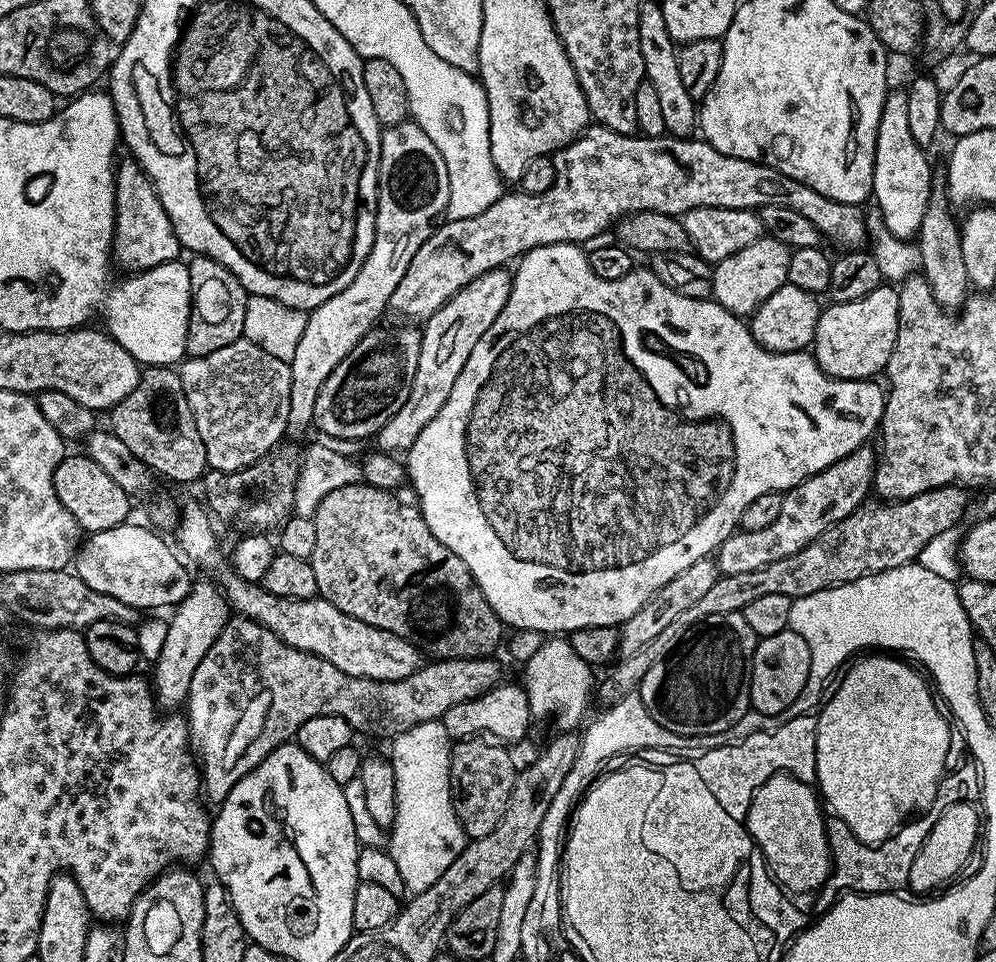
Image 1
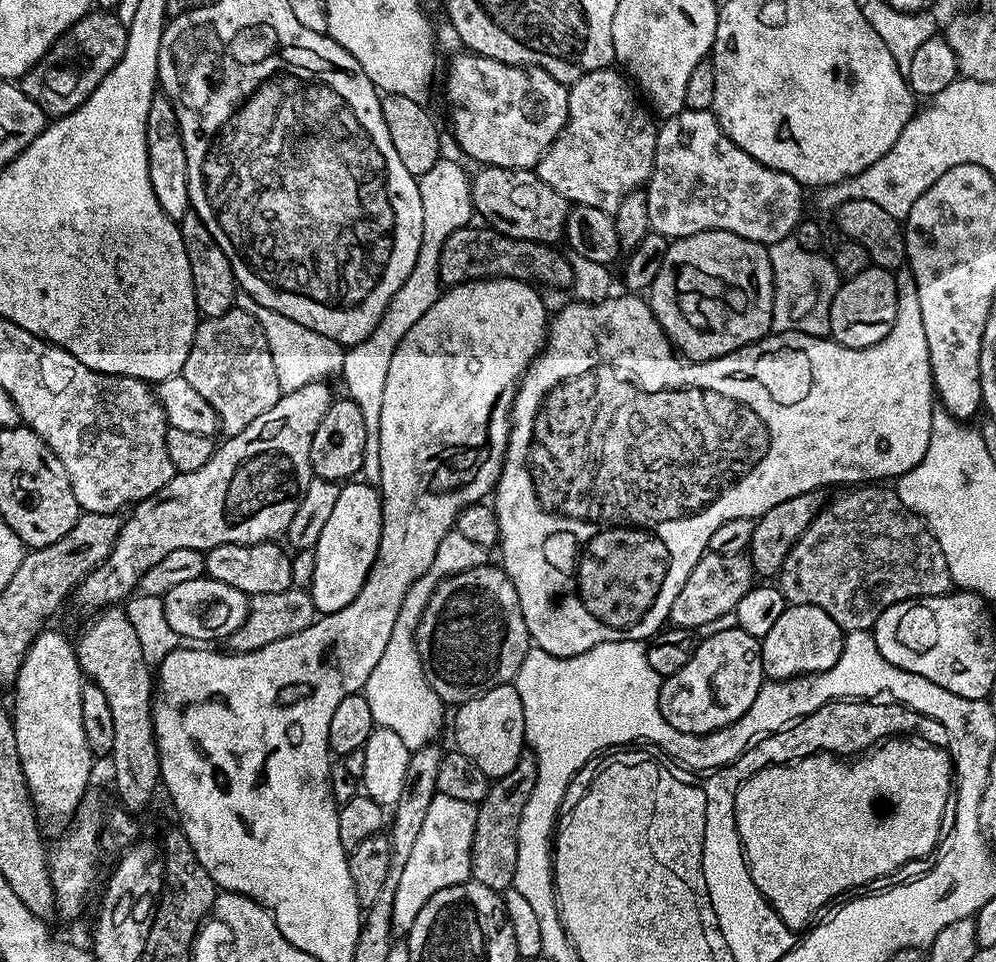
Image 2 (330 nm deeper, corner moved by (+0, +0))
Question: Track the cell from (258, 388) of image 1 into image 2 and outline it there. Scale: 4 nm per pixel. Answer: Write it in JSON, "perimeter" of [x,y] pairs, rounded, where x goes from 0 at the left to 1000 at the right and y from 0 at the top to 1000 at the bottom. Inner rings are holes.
{"perimeter":[[[236,318],[227,326],[211,328],[198,336],[183,390],[211,418],[221,437],[221,445],[229,453],[247,447],[259,430],[267,430],[283,411],[263,339],[252,326]]]}

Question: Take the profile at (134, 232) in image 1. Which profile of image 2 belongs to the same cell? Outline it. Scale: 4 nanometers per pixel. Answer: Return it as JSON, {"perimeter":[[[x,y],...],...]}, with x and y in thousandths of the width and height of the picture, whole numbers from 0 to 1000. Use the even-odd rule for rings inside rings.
{"perimeter":[[[158,98],[151,106],[151,119],[147,119],[147,160],[149,161],[149,176],[151,177],[151,193],[155,193],[155,206],[159,206],[159,214],[171,228],[180,231],[192,217],[191,193],[189,192],[189,178],[187,177],[187,156],[181,142],[179,119],[175,119],[175,110],[169,101]]]}

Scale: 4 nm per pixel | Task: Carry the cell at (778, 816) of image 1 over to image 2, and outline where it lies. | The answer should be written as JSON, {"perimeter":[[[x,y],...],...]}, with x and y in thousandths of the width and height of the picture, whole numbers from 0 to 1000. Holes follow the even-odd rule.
{"perimeter":[[[904,763],[899,767],[889,768],[874,778],[864,781],[858,788],[844,788],[834,782],[820,781],[816,785],[804,786],[789,794],[773,794],[770,798],[761,800],[739,822],[737,830],[739,862],[743,868],[743,877],[747,880],[747,893],[751,895],[751,906],[755,910],[757,921],[761,921],[763,928],[770,933],[775,945],[782,950],[785,958],[795,970],[806,970],[812,964],[811,955],[822,944],[829,943],[838,931],[843,931],[846,927],[853,926],[854,923],[863,923],[866,919],[876,919],[879,915],[884,915],[887,911],[902,905],[907,898],[920,898],[923,894],[930,893],[932,889],[935,891],[941,885],[940,876],[943,873],[945,876],[946,873],[944,860],[947,857],[949,860],[950,849],[954,844],[954,828],[958,823],[956,787],[947,777],[944,779],[940,773],[931,773],[924,765],[912,764]]]}

